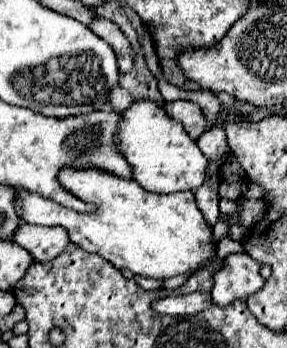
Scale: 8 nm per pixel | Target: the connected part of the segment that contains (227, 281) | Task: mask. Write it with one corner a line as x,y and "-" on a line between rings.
231,254
229,272
215,272
215,286
211,290
213,304
227,308
233,302
247,302
247,298
259,292
265,284
259,274
259,262
247,254

